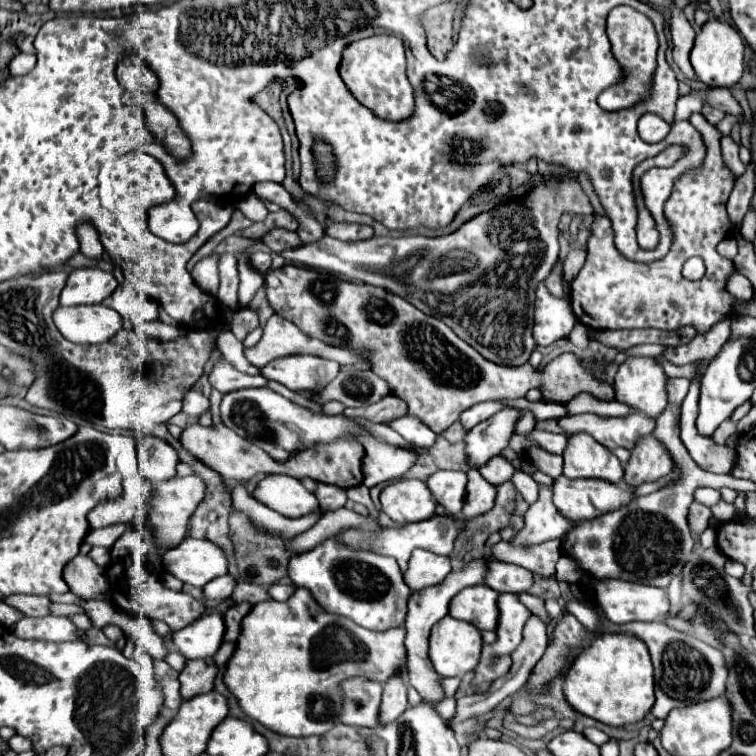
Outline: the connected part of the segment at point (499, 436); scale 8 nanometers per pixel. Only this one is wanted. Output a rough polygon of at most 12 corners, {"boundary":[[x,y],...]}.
{"boundary":[[507,408],[467,432],[471,468],[507,448],[519,412]]}

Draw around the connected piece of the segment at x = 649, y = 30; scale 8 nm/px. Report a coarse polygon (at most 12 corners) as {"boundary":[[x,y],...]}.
{"boundary":[[627,6],[609,12],[607,34],[625,74],[599,94],[615,112],[647,98],[657,34]]}

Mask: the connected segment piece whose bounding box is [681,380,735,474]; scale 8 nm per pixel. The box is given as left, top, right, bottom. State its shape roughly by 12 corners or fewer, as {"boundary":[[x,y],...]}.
{"boundary":[[699,380],[683,400],[681,440],[703,470],[729,474],[735,450],[695,428]]}

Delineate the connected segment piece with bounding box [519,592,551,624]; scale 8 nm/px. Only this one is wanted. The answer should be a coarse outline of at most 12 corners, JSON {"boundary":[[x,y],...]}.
{"boundary":[[519,594],[523,602],[543,624],[551,618],[545,610],[543,598]]}

